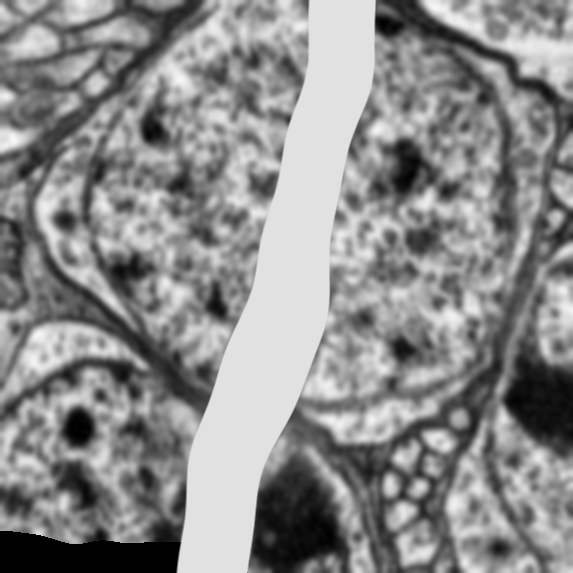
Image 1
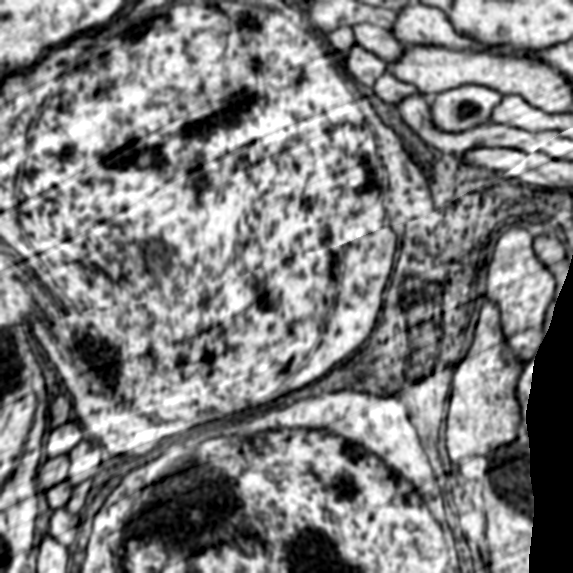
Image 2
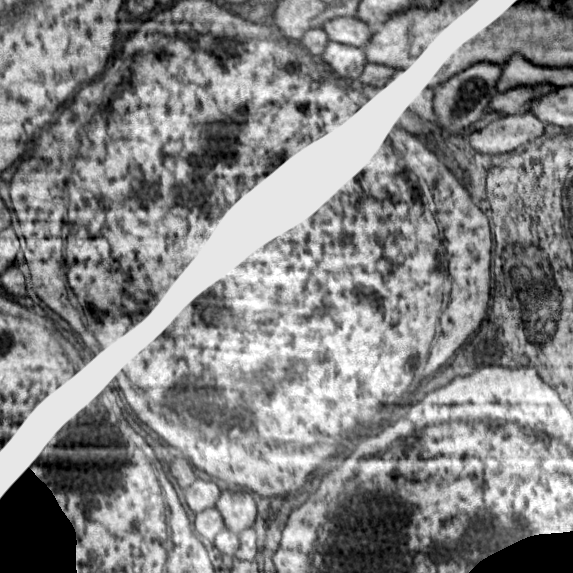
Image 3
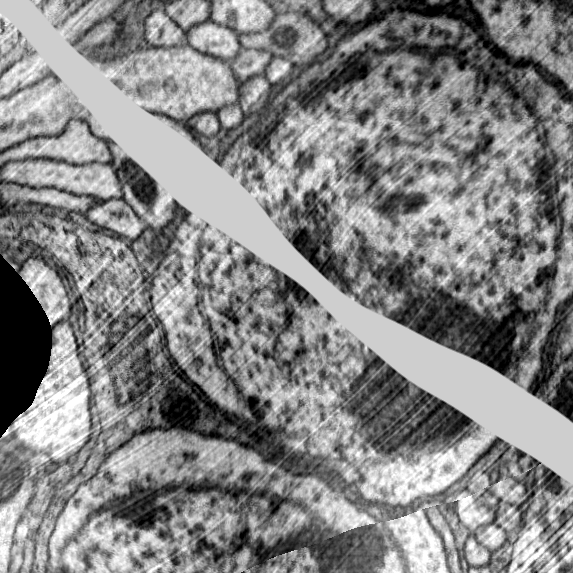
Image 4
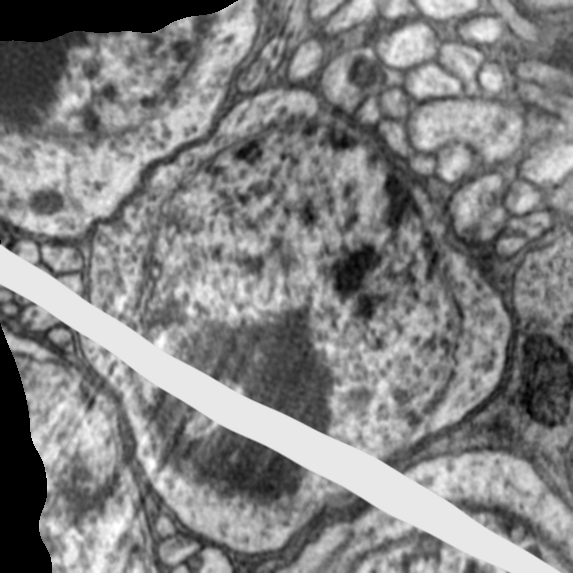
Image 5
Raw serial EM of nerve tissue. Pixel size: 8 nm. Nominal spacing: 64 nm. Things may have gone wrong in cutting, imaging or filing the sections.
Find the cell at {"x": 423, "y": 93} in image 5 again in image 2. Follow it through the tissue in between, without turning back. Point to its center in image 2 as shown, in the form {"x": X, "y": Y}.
{"x": 416, "y": 24}

